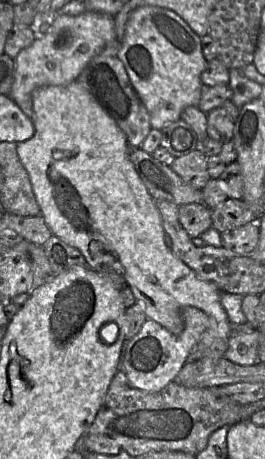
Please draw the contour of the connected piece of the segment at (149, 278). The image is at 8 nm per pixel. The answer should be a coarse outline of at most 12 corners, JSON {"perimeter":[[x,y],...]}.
{"perimeter":[[77,80],[17,143],[52,234],[124,277],[188,358],[224,357],[222,292],[171,250],[124,132]]}

